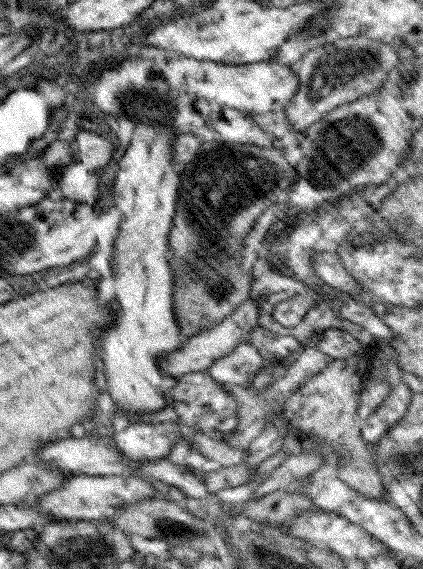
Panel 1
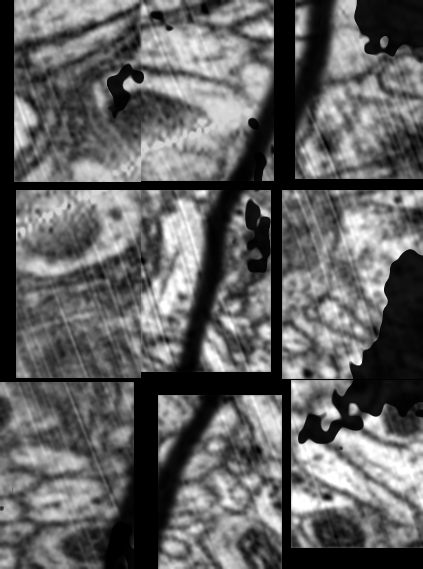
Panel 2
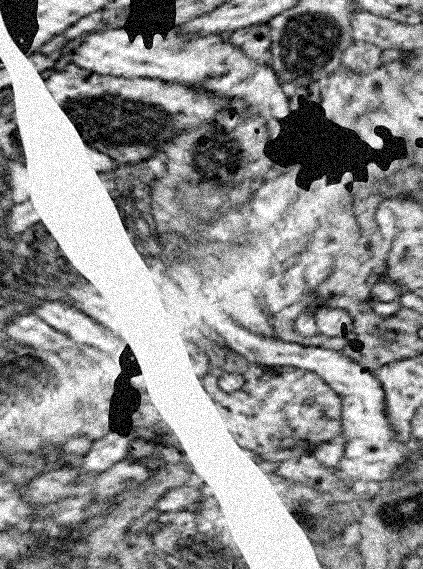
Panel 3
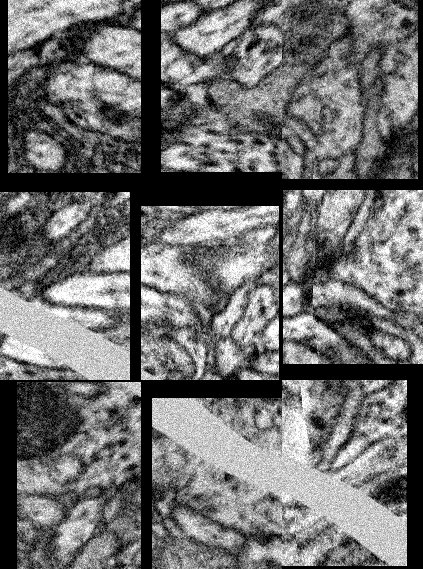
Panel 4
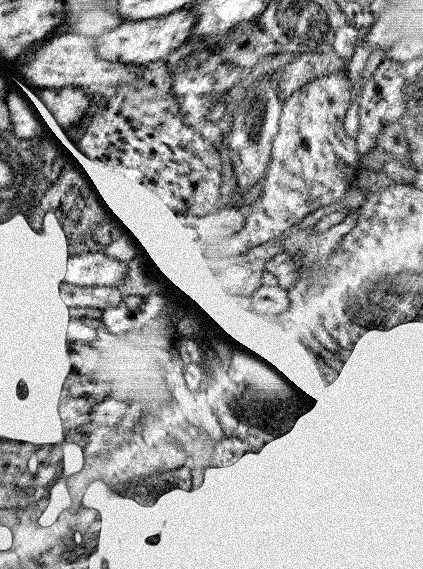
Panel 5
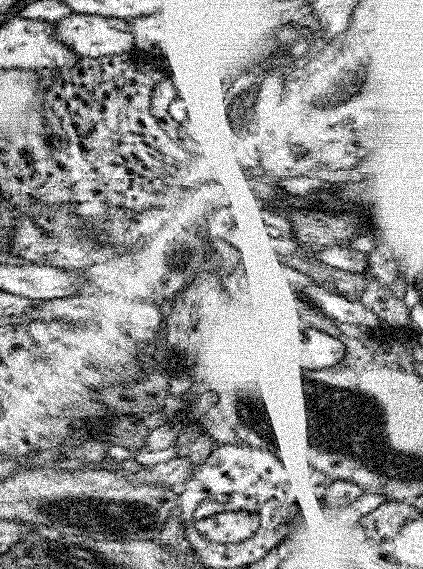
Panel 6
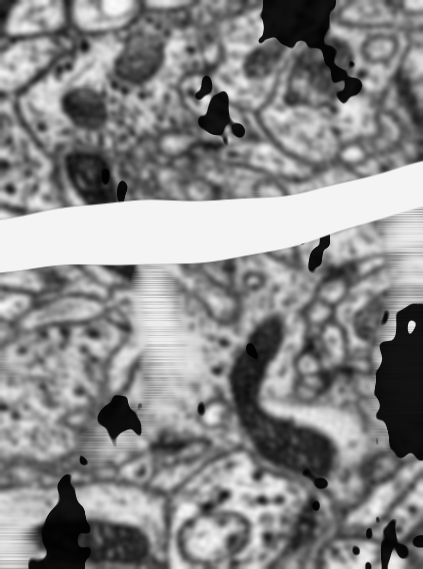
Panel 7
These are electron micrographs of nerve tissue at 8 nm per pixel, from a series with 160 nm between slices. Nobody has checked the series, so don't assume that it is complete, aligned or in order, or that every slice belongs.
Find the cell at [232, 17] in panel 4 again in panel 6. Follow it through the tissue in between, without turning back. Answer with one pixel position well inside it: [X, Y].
[84, 35]

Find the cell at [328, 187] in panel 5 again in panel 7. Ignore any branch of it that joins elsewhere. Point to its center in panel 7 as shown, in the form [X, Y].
[323, 95]

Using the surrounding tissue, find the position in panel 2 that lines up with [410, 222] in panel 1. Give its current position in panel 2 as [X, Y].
[388, 219]

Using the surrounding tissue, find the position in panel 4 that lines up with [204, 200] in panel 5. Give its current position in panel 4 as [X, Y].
[266, 158]

